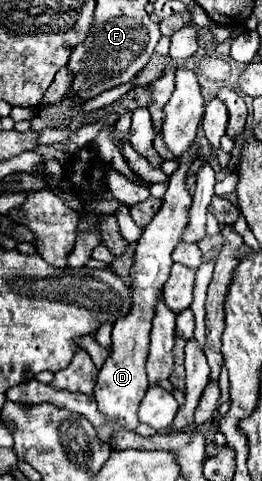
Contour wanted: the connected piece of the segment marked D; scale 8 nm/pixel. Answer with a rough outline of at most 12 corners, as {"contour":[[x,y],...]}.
{"contour":[[191,144],[145,226],[131,268],[133,308],[113,324],[95,398],[111,432],[139,426],[159,290],[191,206]]}

